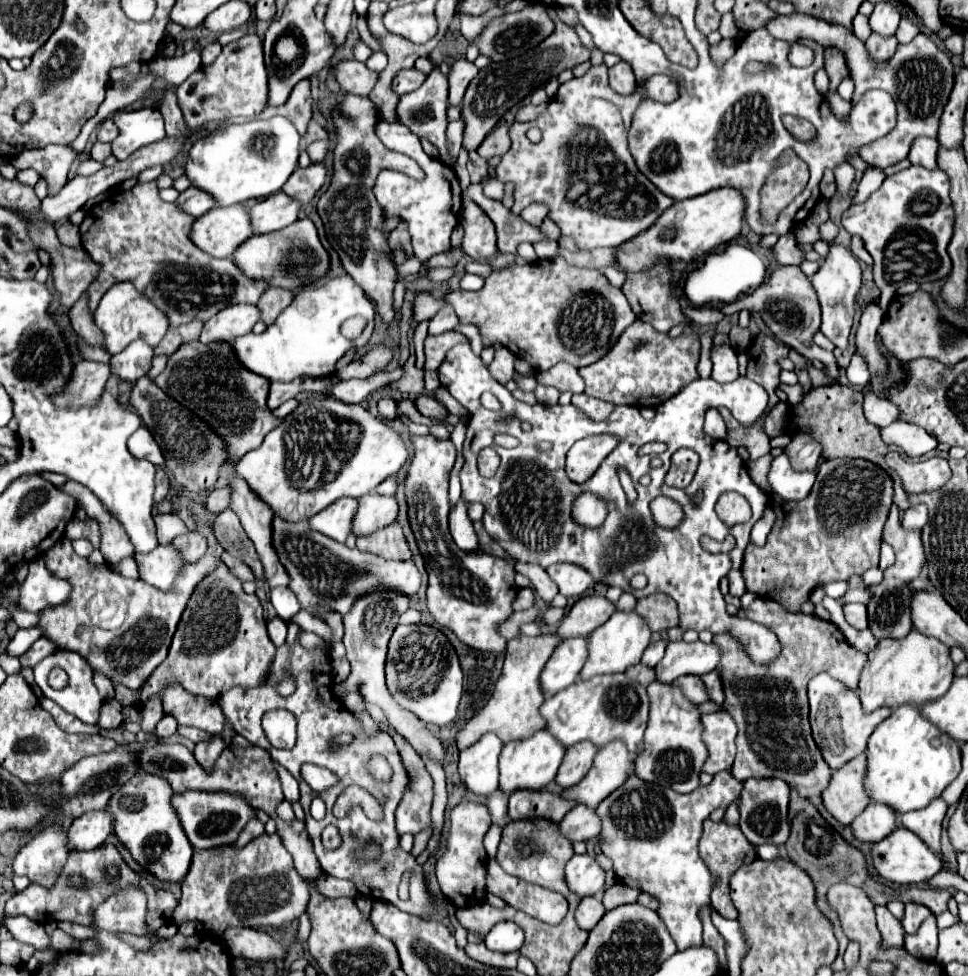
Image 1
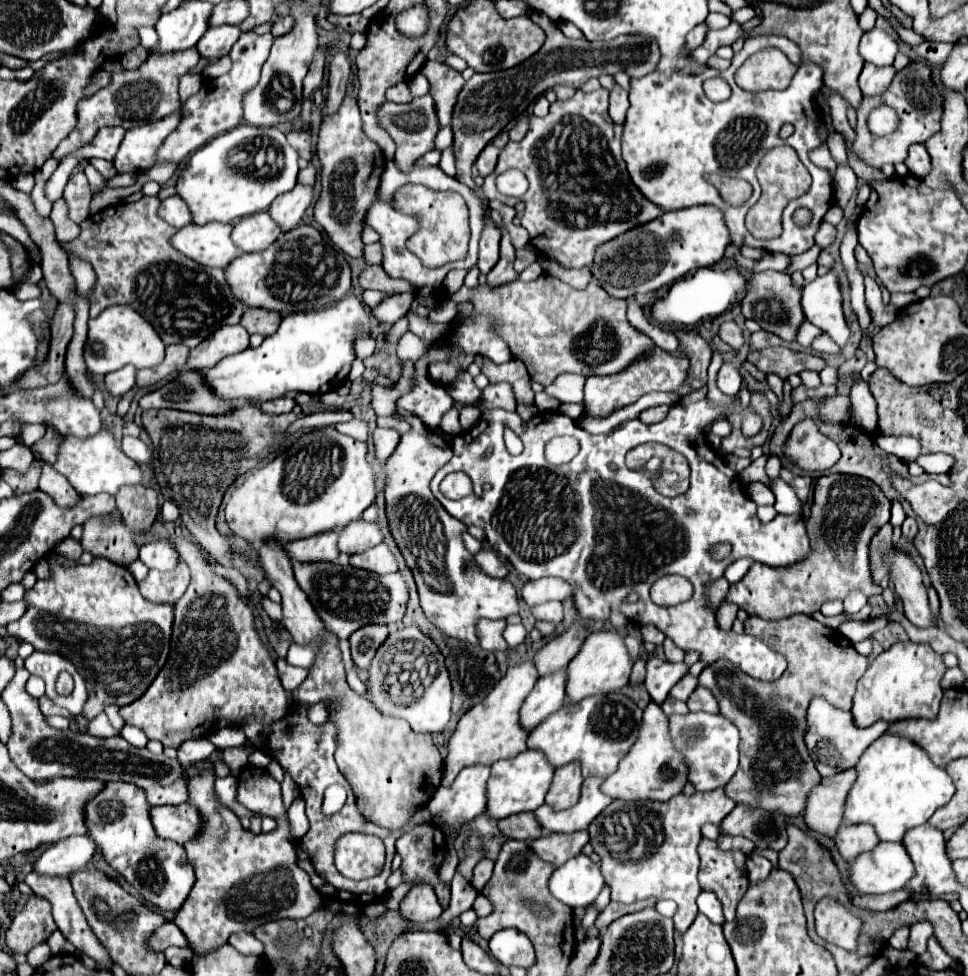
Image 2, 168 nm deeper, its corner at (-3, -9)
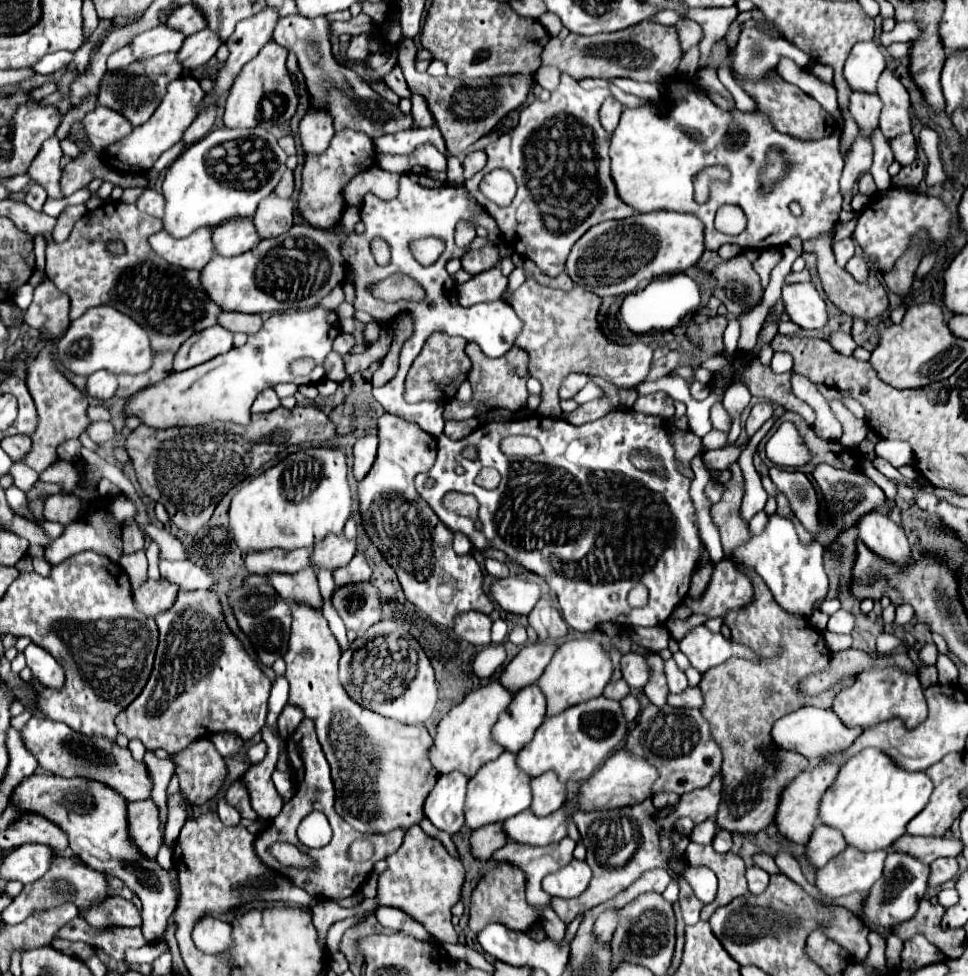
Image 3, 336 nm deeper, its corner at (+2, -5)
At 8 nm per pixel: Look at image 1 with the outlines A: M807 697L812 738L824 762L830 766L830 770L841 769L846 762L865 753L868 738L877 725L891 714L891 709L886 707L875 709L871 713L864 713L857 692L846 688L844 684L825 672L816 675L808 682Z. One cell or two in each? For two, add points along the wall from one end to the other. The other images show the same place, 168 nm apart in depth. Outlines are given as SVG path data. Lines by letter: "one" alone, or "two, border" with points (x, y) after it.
A: one

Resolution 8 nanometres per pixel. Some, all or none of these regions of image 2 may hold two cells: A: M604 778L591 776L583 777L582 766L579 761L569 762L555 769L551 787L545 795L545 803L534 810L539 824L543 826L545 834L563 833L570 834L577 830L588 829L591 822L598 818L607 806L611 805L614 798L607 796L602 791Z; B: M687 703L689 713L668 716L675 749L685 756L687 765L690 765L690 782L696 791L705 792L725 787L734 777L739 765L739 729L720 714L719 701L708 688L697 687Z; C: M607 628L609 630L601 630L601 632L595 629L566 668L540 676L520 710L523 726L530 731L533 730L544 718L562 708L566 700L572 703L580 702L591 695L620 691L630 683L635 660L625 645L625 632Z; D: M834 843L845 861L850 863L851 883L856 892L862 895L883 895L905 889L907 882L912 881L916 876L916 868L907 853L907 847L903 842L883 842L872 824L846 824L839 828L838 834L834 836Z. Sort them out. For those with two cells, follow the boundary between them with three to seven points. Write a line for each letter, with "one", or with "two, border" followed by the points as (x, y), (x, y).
A: two, border (584, 777), (579, 797), (572, 805), (558, 809), (543, 803)
B: two, border (690, 711), (705, 711), (719, 713)
C: two, border (566, 668), (565, 696), (567, 699)
D: two, border (880, 841), (872, 849), (860, 853), (850, 861)

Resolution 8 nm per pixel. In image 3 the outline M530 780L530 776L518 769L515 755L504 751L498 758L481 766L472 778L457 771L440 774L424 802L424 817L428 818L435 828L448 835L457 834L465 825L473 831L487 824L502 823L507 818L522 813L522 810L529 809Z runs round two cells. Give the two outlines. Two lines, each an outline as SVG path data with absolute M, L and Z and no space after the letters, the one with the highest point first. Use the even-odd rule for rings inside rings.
M502 752L498 758L487 762L468 779L465 804L463 805L464 825L467 829L478 830L487 824L502 823L514 817L531 804L530 776L521 772L516 765L515 755Z
M457 771L440 774L424 802L424 817L448 835L457 834L465 826L463 805L468 779Z

